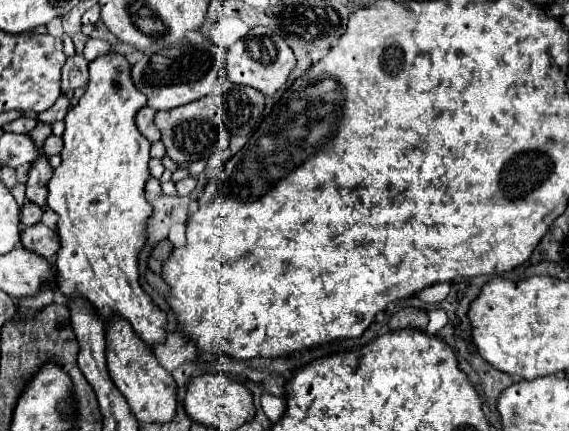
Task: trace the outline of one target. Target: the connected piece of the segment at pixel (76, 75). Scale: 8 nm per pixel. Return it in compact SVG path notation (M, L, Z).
M71 56L67 58L63 66L63 78L61 78L61 94L67 94L69 90L85 88L89 80L89 62L83 56Z

